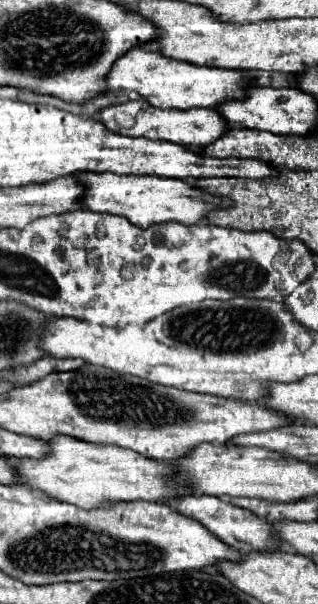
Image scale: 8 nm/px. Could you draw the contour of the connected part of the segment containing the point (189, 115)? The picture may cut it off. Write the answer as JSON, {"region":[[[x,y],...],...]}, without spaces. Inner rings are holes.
{"region":[[[129,102],[129,104],[111,106],[111,108],[105,108],[99,114],[99,118],[109,130],[115,130],[123,136],[167,140],[167,142],[191,146],[191,148],[205,148],[205,146],[213,144],[217,138],[221,138],[221,134],[225,134],[225,130],[229,130],[227,120],[217,110],[203,110],[203,108],[185,110],[185,112],[181,112],[181,110],[157,110],[157,108],[149,106],[147,102]]]}

